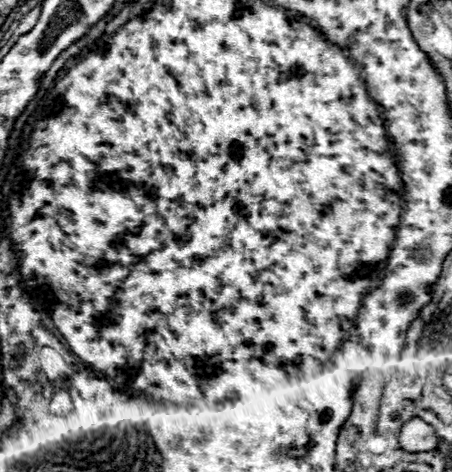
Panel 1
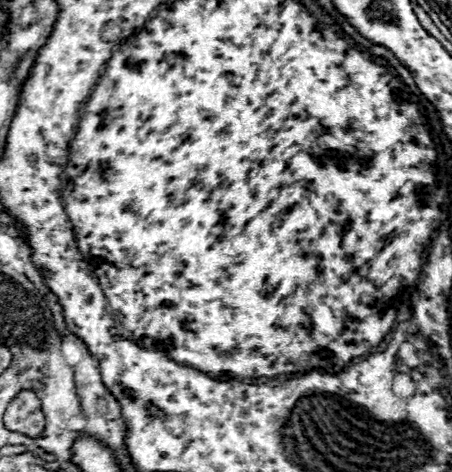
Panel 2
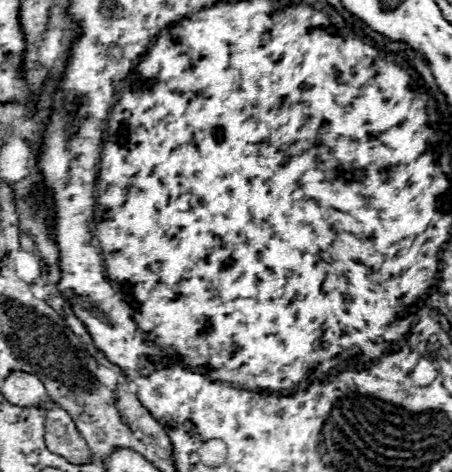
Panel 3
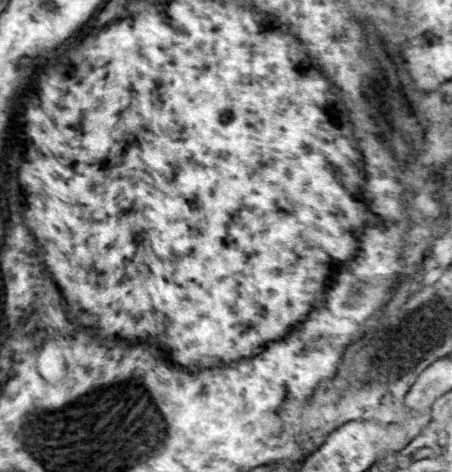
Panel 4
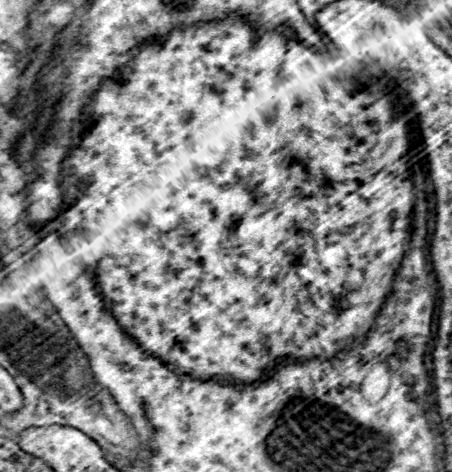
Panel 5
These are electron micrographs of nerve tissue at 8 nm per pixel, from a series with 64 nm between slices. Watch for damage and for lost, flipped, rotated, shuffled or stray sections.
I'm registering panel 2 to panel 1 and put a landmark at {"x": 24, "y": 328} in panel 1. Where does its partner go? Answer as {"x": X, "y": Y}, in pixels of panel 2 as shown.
{"x": 427, "y": 328}

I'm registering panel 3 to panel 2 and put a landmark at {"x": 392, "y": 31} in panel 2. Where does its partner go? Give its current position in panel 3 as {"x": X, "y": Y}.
{"x": 413, "y": 20}

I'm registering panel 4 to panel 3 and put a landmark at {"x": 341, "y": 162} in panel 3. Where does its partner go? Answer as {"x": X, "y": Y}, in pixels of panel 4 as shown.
{"x": 107, "y": 151}

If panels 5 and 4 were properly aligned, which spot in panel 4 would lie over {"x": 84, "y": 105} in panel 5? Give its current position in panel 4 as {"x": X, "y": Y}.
{"x": 336, "y": 95}

